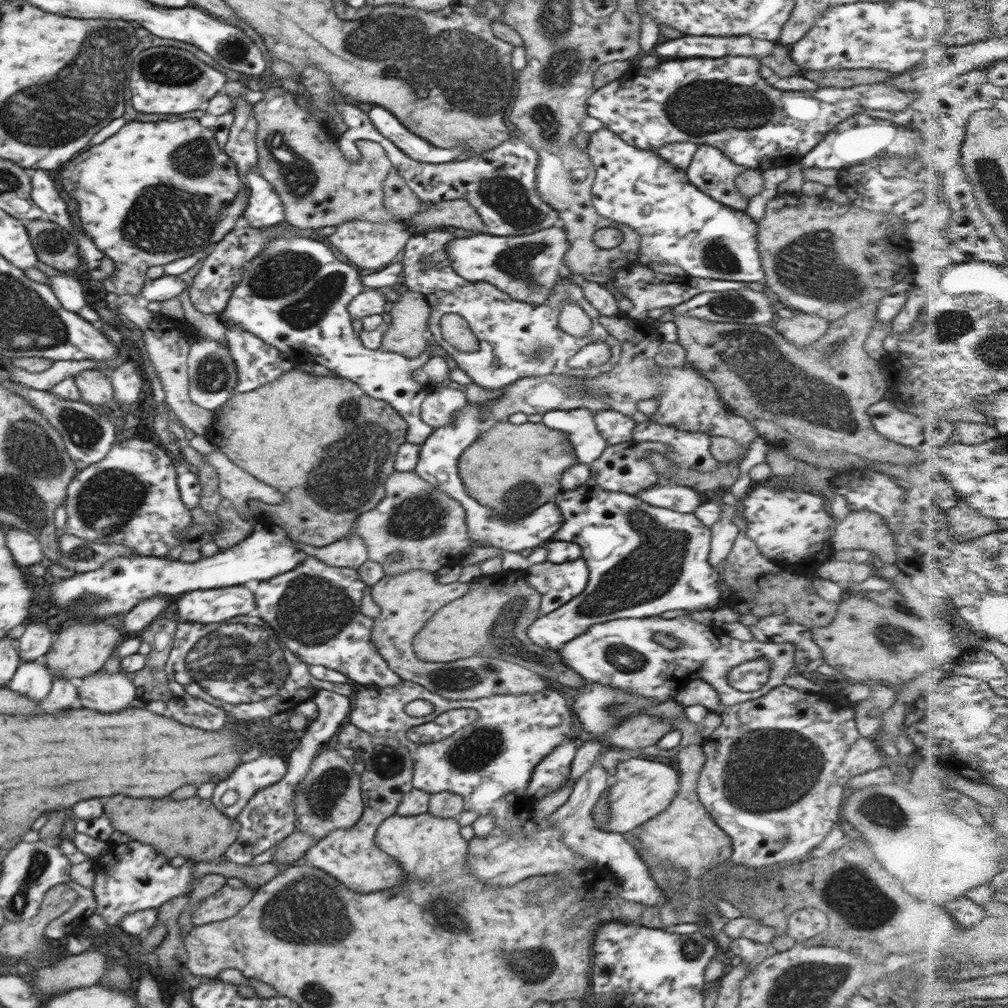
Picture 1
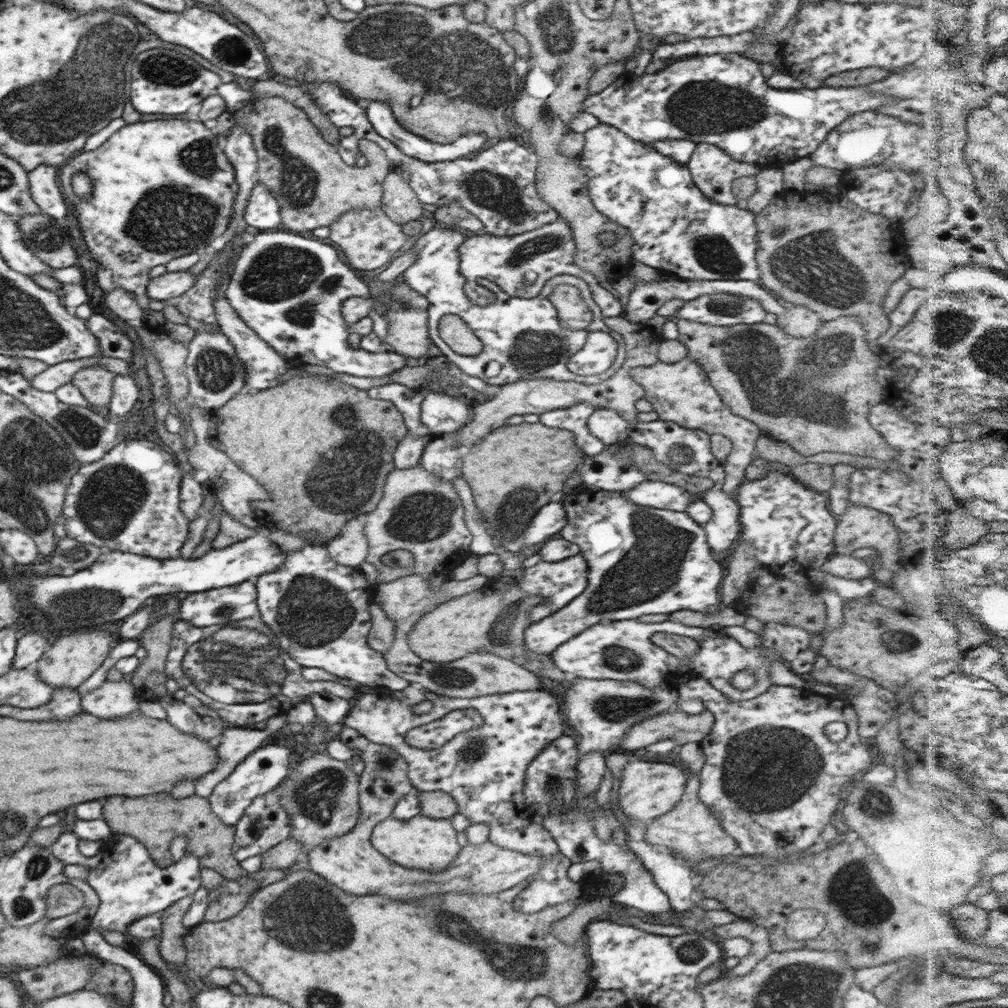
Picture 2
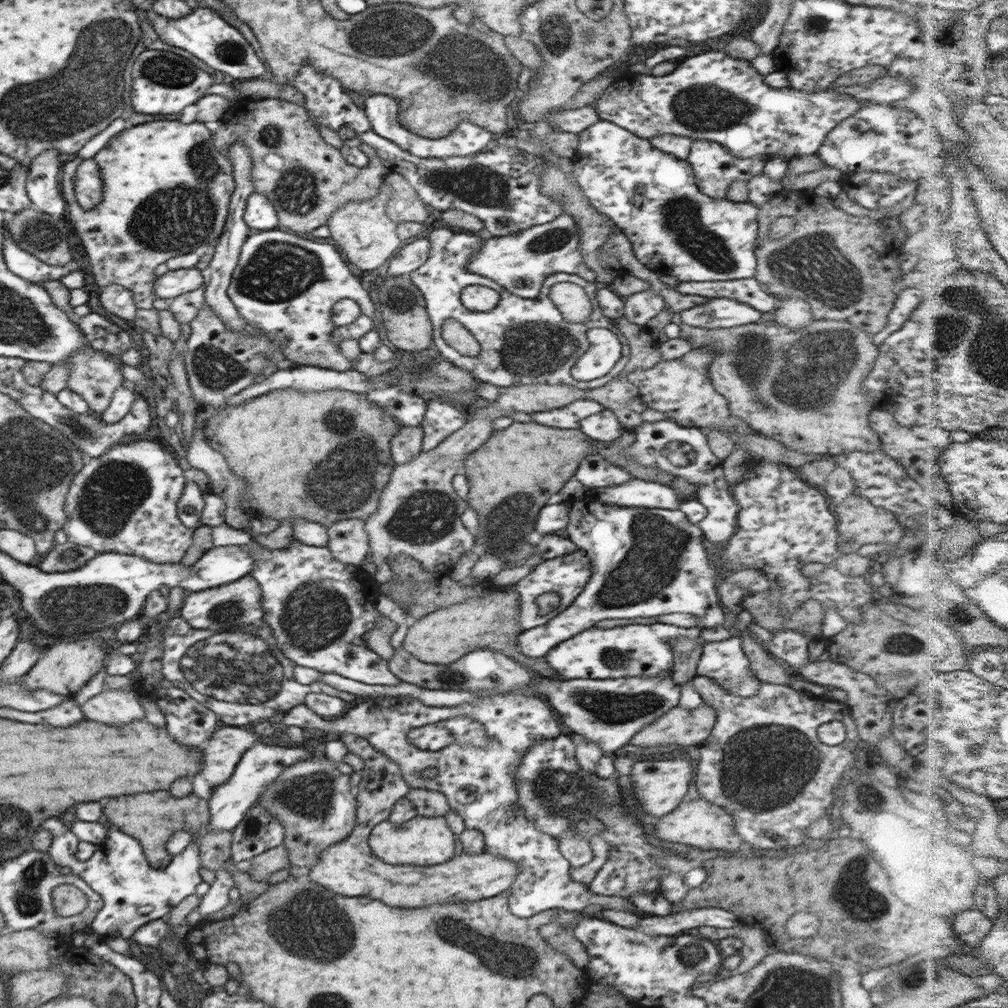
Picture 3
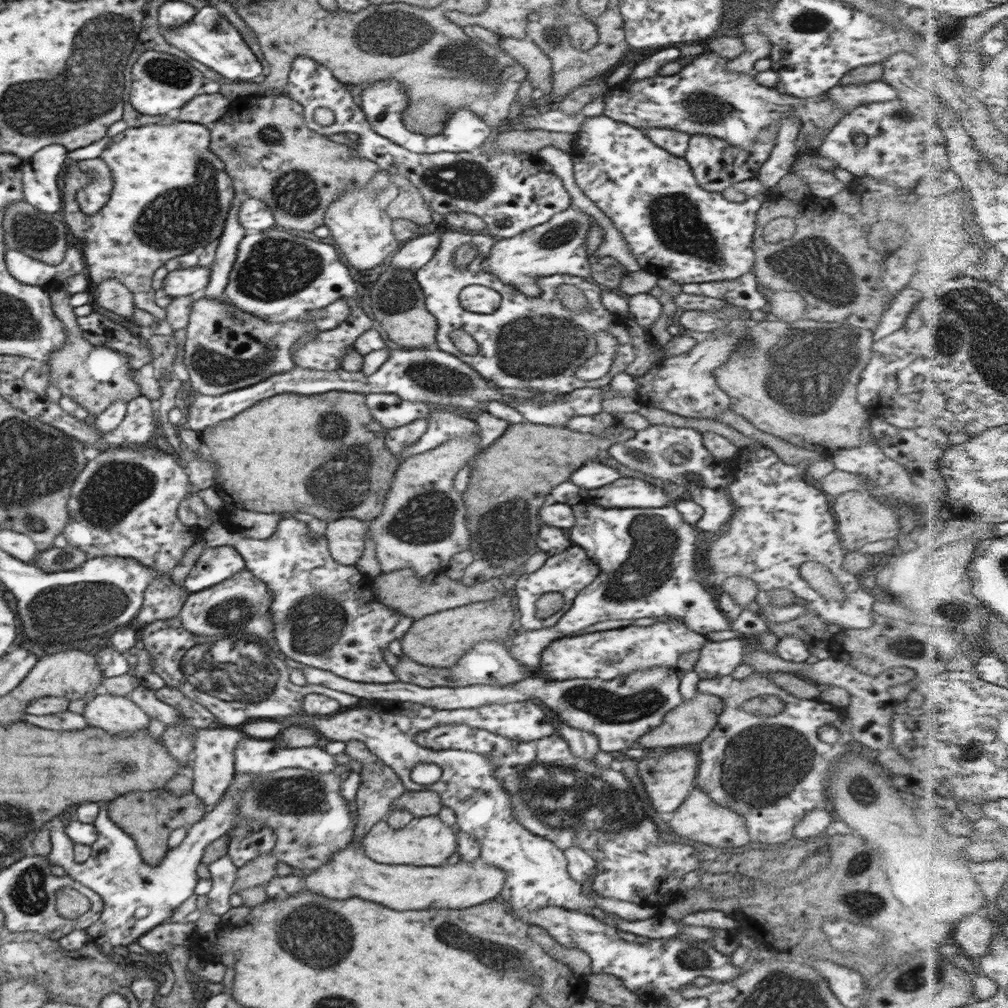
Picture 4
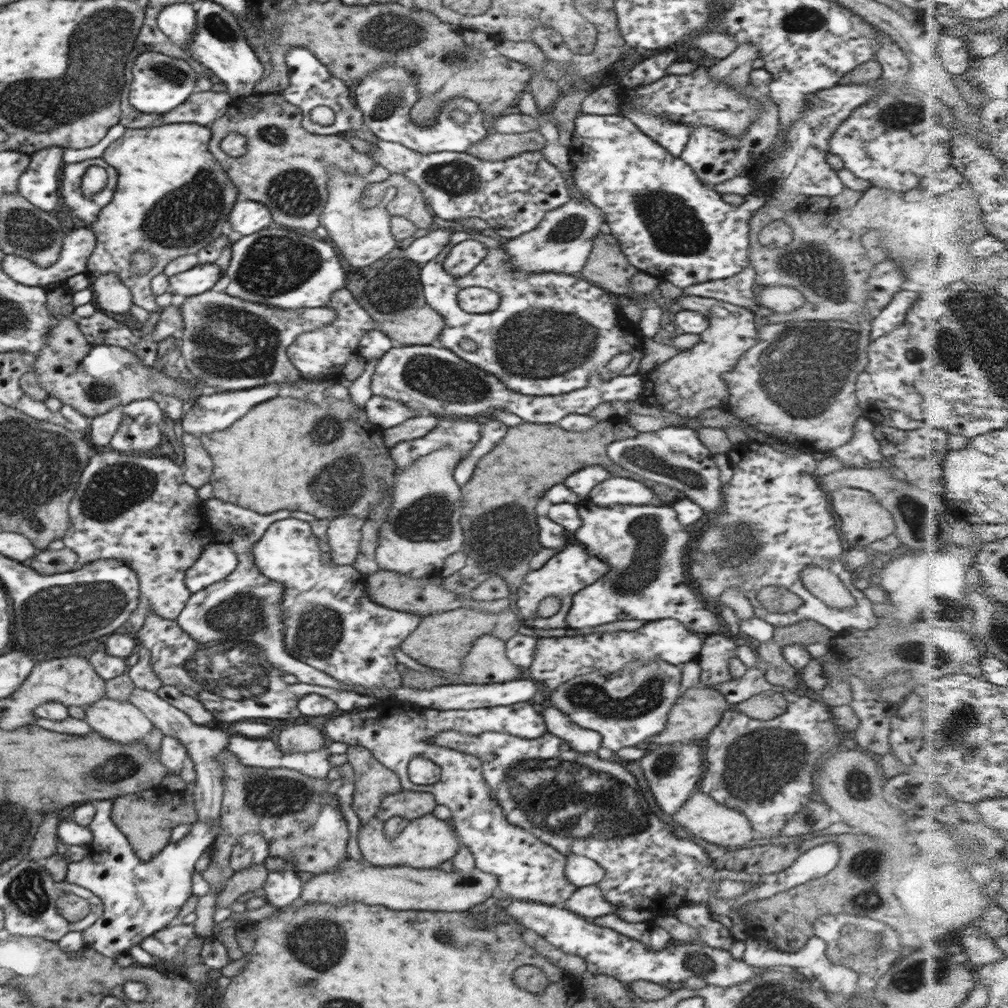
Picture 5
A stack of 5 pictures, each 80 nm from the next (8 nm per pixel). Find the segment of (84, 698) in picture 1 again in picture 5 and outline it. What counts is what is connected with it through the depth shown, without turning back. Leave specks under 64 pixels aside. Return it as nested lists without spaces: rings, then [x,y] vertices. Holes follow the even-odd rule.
[[[100,698],[85,710],[85,722],[107,740],[129,744],[139,742],[152,731],[152,722],[128,701]]]

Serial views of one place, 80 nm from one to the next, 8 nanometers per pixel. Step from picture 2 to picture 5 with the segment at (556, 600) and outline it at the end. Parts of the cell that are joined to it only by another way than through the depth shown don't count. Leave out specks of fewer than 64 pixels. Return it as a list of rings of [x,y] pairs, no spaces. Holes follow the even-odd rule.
[[[566,544],[561,550],[558,550],[547,562],[539,569],[530,571],[522,580],[517,588],[515,597],[515,606],[522,616],[521,624],[529,628],[566,628],[565,616],[570,610],[572,596],[582,588],[593,584],[597,579],[607,573],[605,562],[599,558],[592,557],[586,548],[577,544]],[[545,596],[555,596],[559,599],[559,610],[547,618],[537,615],[537,604]]]

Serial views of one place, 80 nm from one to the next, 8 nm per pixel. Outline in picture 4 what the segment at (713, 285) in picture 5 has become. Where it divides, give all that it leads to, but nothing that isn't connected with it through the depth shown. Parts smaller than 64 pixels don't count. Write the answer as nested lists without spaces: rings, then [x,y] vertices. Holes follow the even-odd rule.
[[[750,271],[733,280],[682,284],[682,292],[717,298],[739,309],[745,309],[747,312],[764,311],[769,304],[766,292],[760,289]]]

